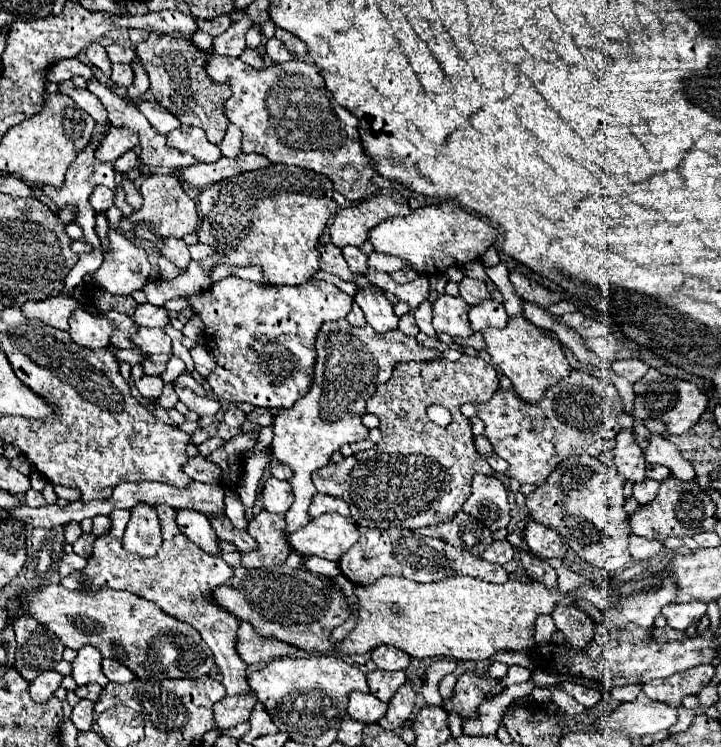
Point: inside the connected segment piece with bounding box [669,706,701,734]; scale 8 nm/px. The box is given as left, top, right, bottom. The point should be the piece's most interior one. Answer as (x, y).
(684, 716)

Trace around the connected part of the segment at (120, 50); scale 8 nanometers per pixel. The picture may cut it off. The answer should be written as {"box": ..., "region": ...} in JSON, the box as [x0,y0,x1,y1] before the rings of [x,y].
{"box":[105,44,135,64],"region":[[[111,44],[105,50],[107,50],[107,54],[109,54],[109,58],[111,58],[113,64],[129,64],[133,60],[133,56],[135,56],[135,50],[131,46]]]}

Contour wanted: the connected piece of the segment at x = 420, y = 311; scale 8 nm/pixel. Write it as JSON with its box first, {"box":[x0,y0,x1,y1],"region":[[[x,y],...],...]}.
{"box":[413,290,439,338],"region":[[[431,290],[427,302],[423,302],[423,304],[413,312],[415,324],[417,324],[419,332],[423,332],[423,334],[427,334],[427,336],[431,336],[431,338],[437,338],[437,332],[435,332],[433,326],[431,326],[431,318],[433,318],[433,316],[431,316],[431,302],[433,302],[437,296],[439,296],[439,294]]]}

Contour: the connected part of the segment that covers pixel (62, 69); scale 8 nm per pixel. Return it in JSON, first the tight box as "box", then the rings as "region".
{"box":[49,58,93,82],"region":[[[71,58],[71,60],[57,62],[57,68],[53,68],[53,72],[49,72],[49,82],[63,82],[73,76],[83,76],[87,82],[89,82],[89,78],[93,80],[91,68],[85,66],[83,62],[79,62],[77,58]]]}

